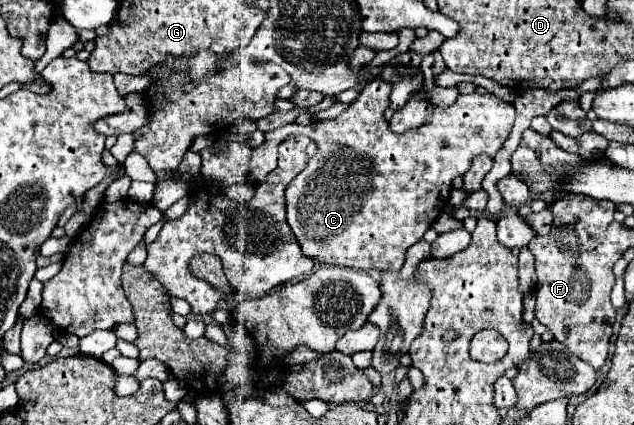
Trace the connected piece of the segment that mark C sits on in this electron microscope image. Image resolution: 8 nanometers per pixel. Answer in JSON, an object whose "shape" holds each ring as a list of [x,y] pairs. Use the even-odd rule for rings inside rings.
{"shape":[[[366,92],[362,94],[364,98],[358,98],[350,106],[350,110],[344,110],[336,118],[318,120],[308,126],[286,124],[282,128],[266,132],[264,142],[252,149],[250,176],[254,182],[264,182],[266,174],[278,166],[280,142],[284,142],[292,134],[308,134],[318,144],[318,154],[286,188],[288,224],[302,252],[318,262],[354,270],[400,270],[406,250],[422,240],[424,232],[448,206],[452,178],[462,176],[470,168],[472,156],[482,152],[494,156],[502,148],[508,134],[512,132],[514,106],[502,102],[494,94],[460,94],[452,106],[436,108],[430,124],[408,130],[406,134],[394,134],[388,128],[384,112],[382,116],[378,112],[378,118],[370,118],[372,114],[376,114],[376,110],[372,110],[370,100],[366,100]]]}

